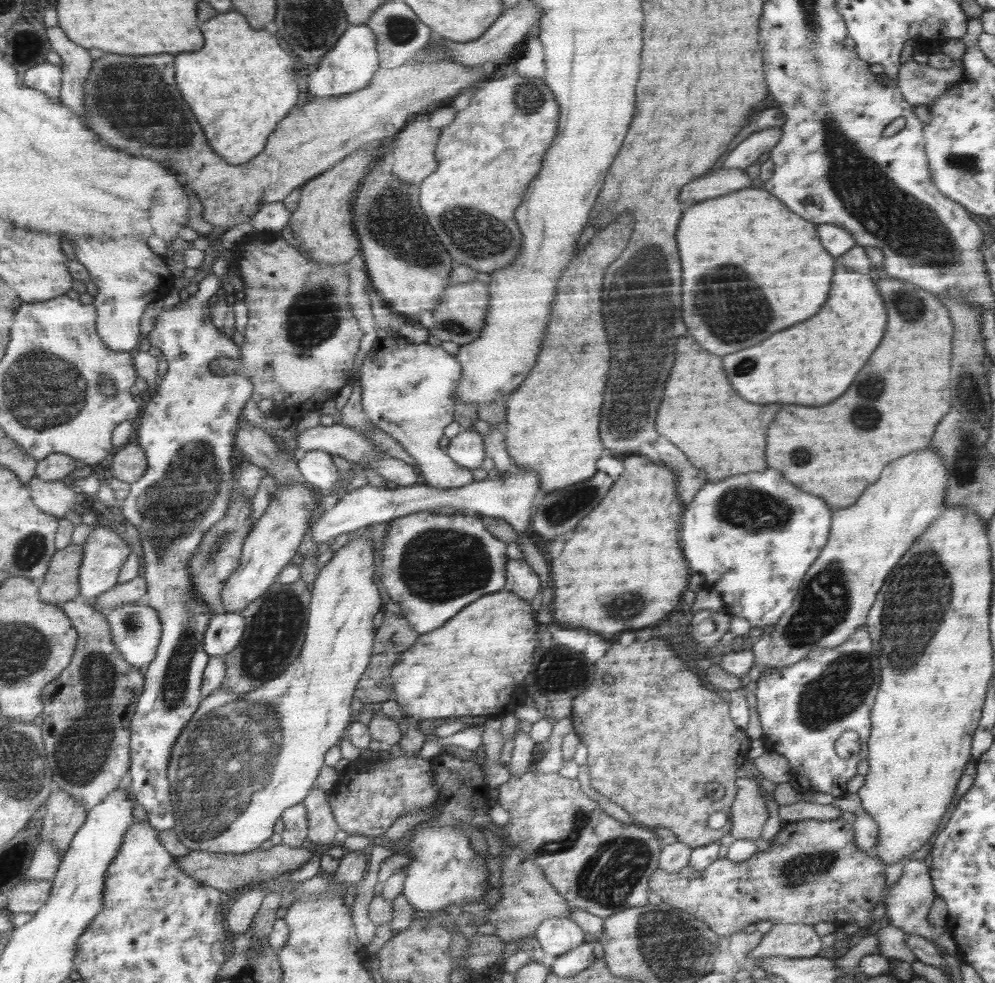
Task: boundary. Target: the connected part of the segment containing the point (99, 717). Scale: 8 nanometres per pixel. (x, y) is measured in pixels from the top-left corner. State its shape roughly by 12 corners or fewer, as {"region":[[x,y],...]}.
{"region":[[93,600],[44,692],[53,784],[102,804],[132,768],[146,670]]}

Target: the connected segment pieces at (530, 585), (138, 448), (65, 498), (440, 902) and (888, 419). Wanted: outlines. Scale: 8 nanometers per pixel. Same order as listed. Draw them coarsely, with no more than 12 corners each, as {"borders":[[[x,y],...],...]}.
{"borders":[[[523,560],[506,563],[506,586],[526,600],[540,592],[536,572]],[[138,442],[116,452],[112,472],[138,482],[151,467]],[[36,477],[28,484],[35,503],[63,519],[74,511],[69,480]],[[460,827],[417,830],[402,894],[440,912],[484,898],[488,869]],[[880,278],[888,336],[768,466],[836,510],[950,412],[949,310]]]}

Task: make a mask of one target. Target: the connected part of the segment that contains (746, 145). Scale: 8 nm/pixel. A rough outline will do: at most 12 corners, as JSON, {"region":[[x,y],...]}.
{"region":[[781,127],[754,132],[726,156],[722,168],[745,170],[782,139]]}

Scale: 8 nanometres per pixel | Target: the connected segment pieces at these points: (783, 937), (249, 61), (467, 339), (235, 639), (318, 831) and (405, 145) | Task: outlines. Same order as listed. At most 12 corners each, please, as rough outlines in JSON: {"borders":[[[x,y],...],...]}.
{"borders":[[[813,924],[773,925],[746,954],[810,958],[824,952]],[[238,10],[178,56],[216,154],[248,163],[300,96],[294,60]],[[450,284],[429,335],[465,345],[485,325],[488,287]],[[240,614],[214,617],[206,639],[211,657],[240,647],[247,620]],[[313,788],[307,810],[307,840],[330,844],[338,825],[326,791]],[[430,113],[392,138],[392,172],[412,184],[430,176],[438,129]]]}

